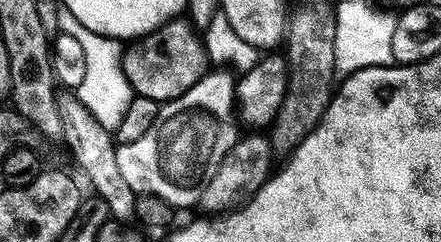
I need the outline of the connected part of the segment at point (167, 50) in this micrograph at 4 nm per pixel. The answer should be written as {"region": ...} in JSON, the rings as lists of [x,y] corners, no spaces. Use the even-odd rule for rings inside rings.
{"region":[[[173,19],[168,21],[165,25],[161,25],[159,29],[143,38],[142,45],[144,45],[144,50],[141,53],[136,49],[130,50],[129,48],[123,54],[124,74],[128,77],[128,82],[139,96],[149,97],[161,103],[172,101],[175,97],[176,100],[183,98],[184,93],[190,91],[190,87],[194,87],[194,83],[201,81],[204,74],[209,72],[208,51],[204,47],[201,34],[187,20]]]}

